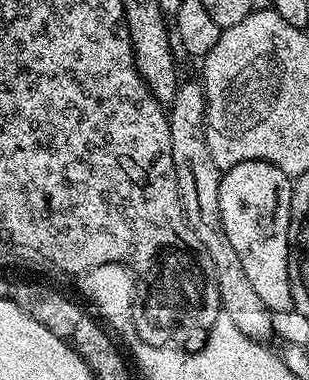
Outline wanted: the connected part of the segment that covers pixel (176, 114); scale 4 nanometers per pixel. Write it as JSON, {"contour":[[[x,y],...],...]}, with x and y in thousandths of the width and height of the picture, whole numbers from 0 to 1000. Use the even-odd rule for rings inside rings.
{"contour":[[[592,208],[579,218],[563,266],[544,279],[544,353],[557,353],[557,437],[570,437],[570,479],[583,500],[589,550],[608,595],[621,595],[660,658],[673,658],[686,700],[699,700],[699,742],[712,763],[718,813],[728,829],[751,837],[751,847],[764,847],[764,858],[777,858],[793,884],[838,900],[871,897],[871,884],[887,874],[890,834],[877,813],[861,811],[854,795],[841,795],[751,634],[738,629],[738,616],[725,616],[725,584],[712,574],[718,453],[686,416],[686,395],[673,395],[667,234],[638,208]]]}

